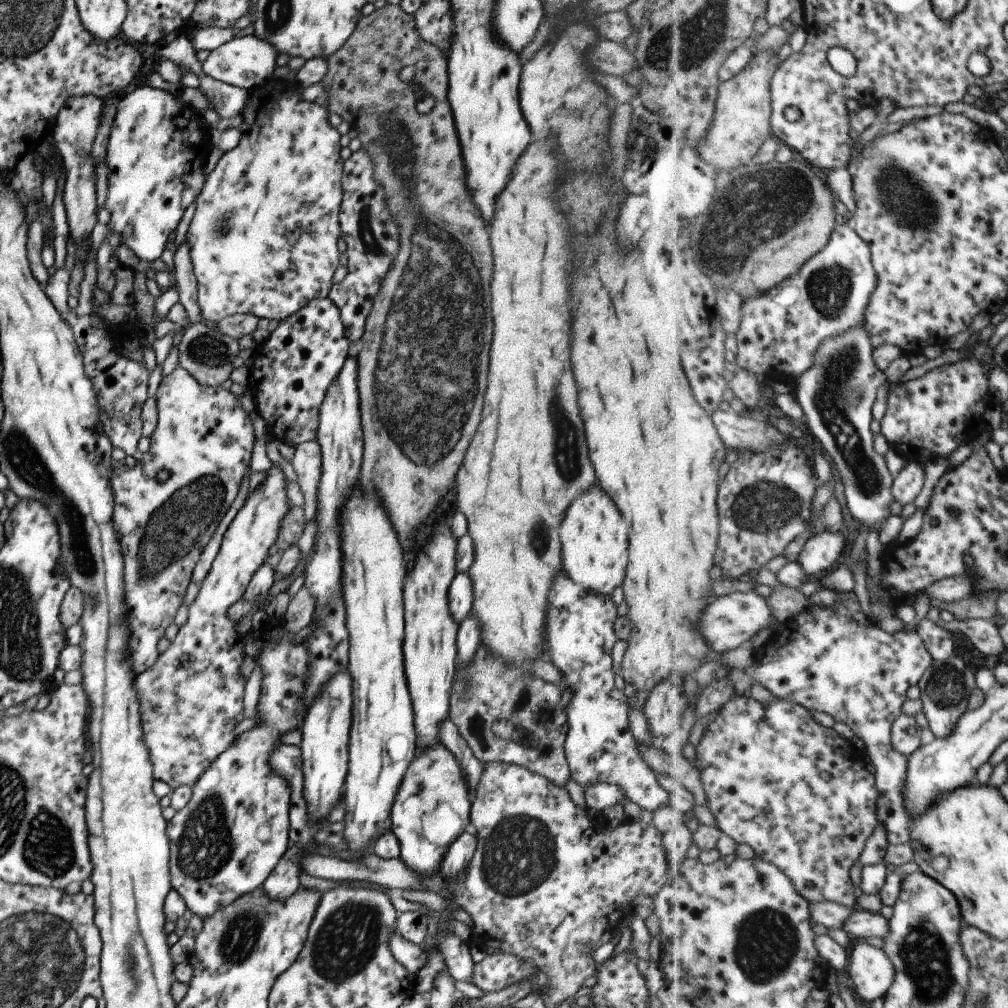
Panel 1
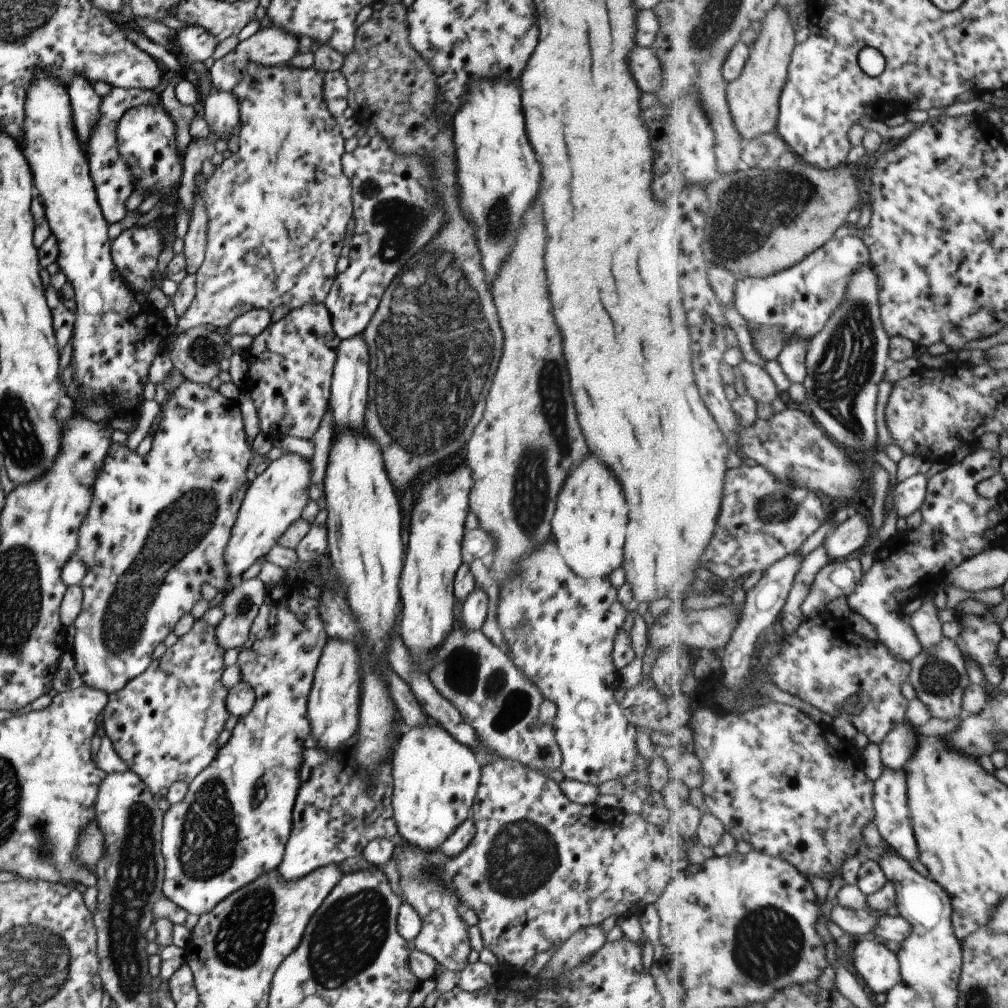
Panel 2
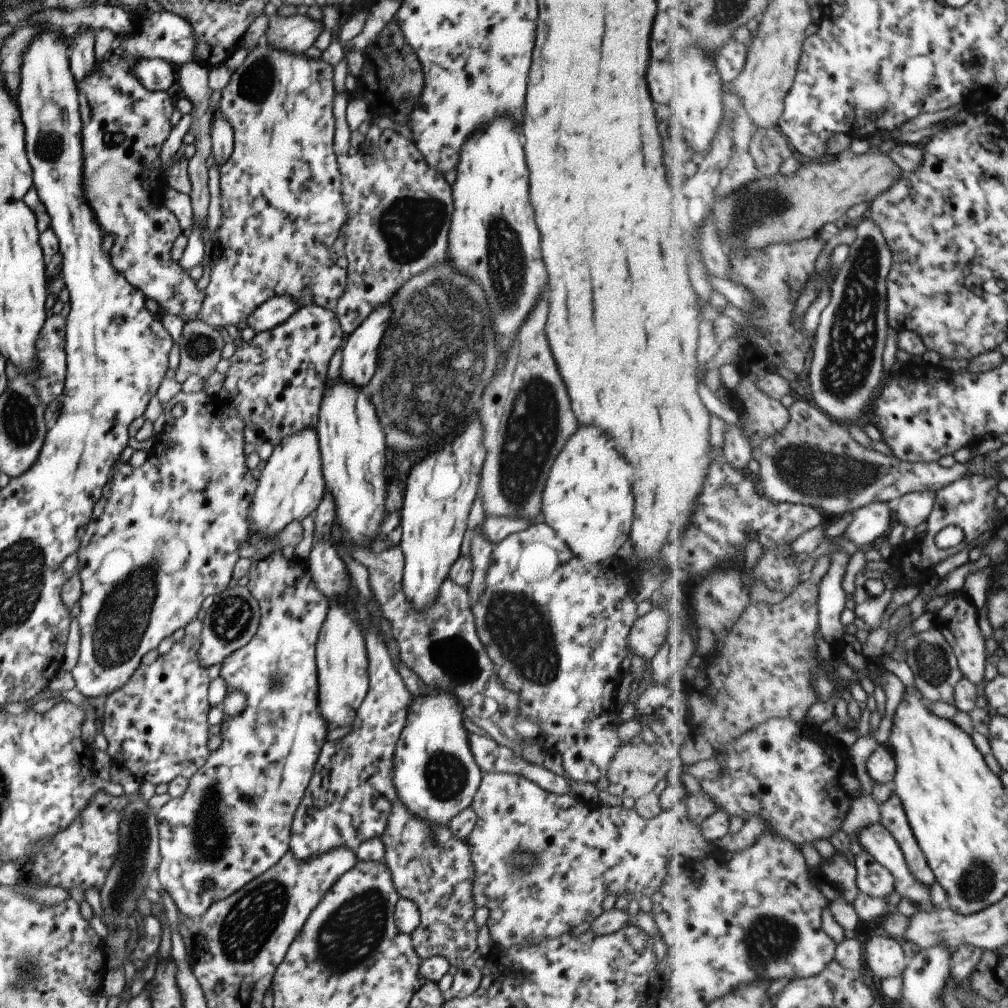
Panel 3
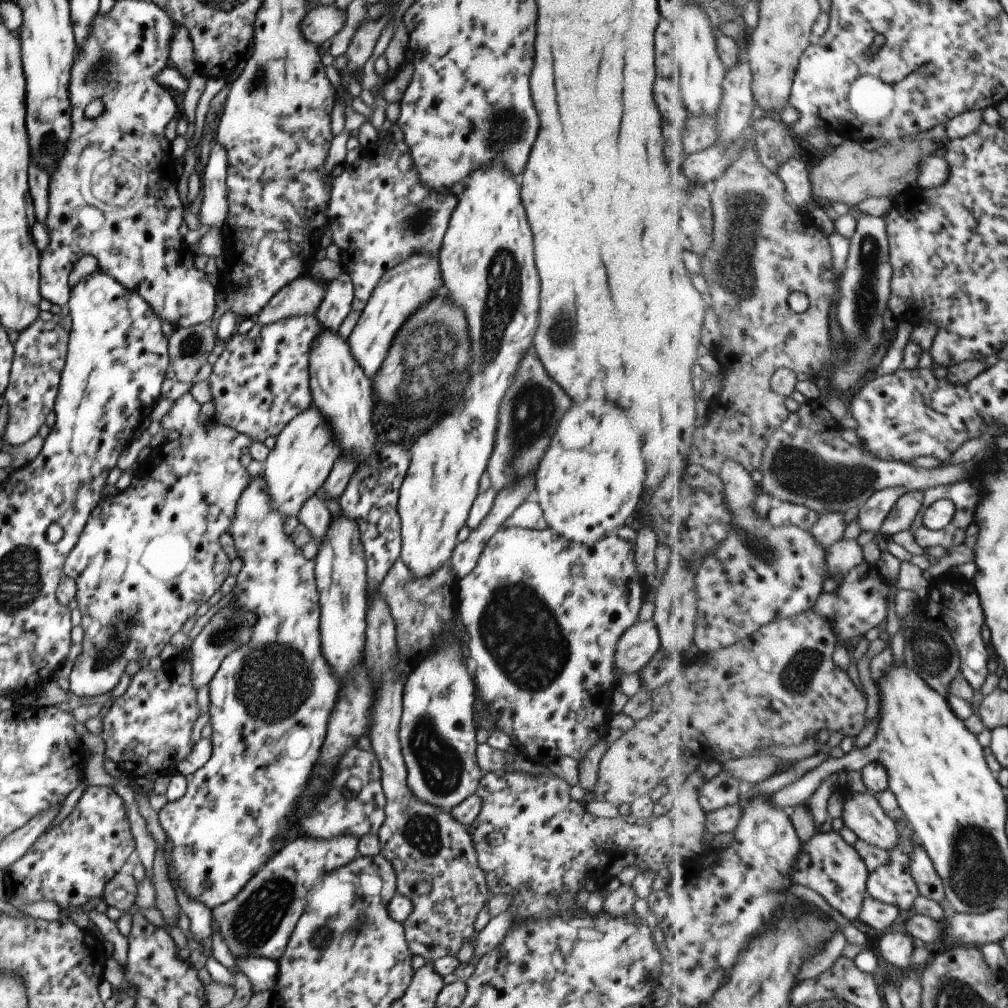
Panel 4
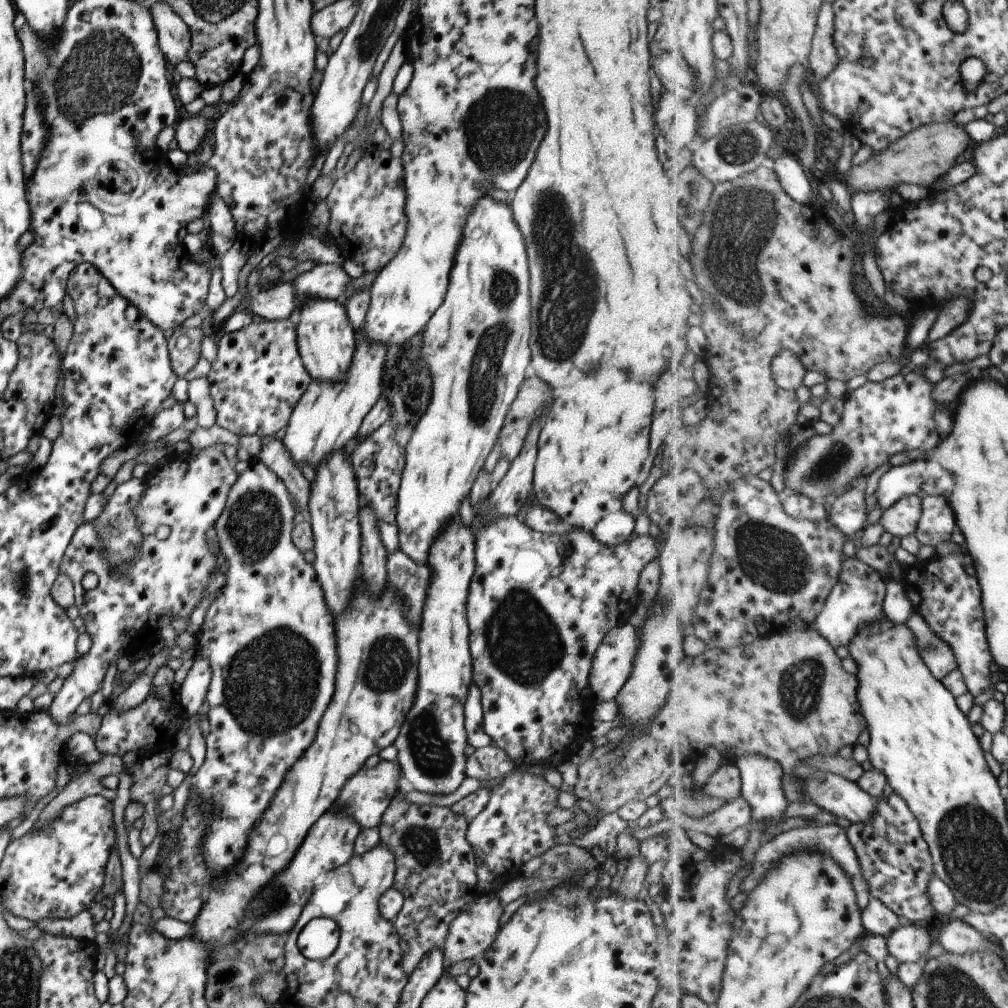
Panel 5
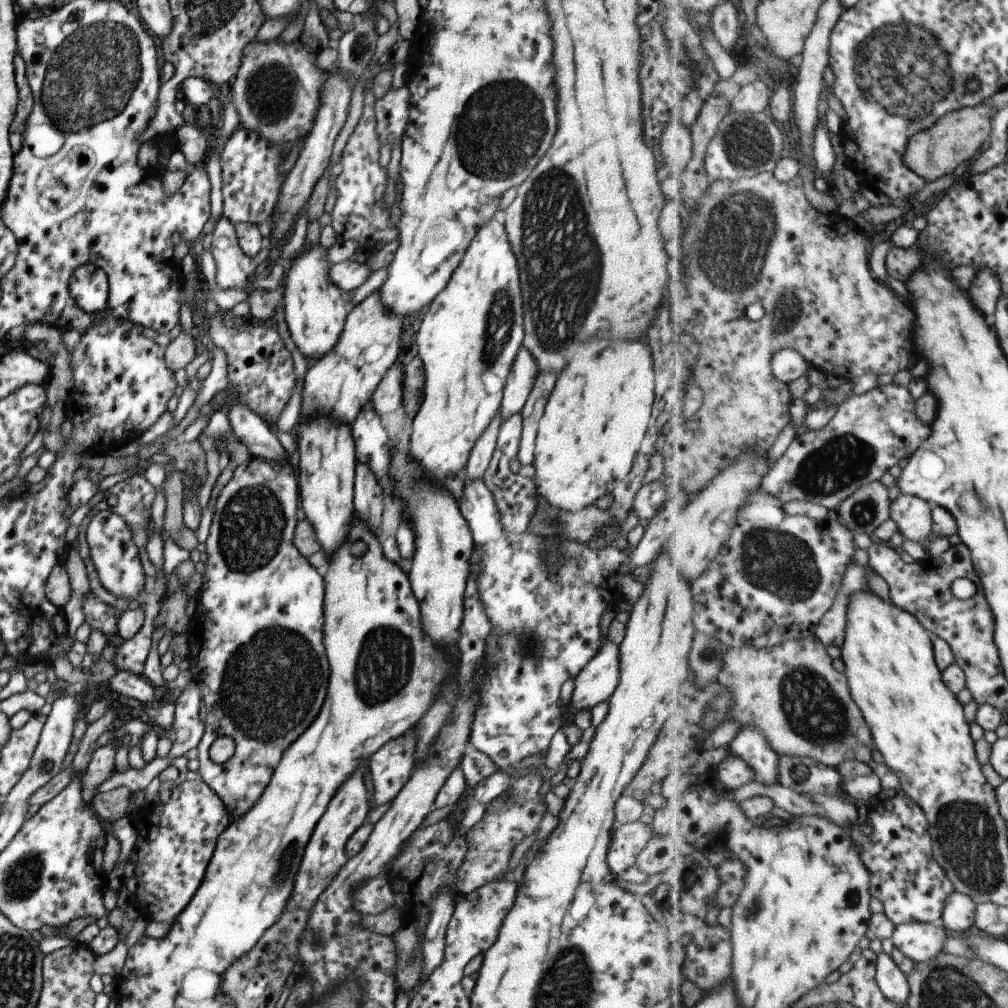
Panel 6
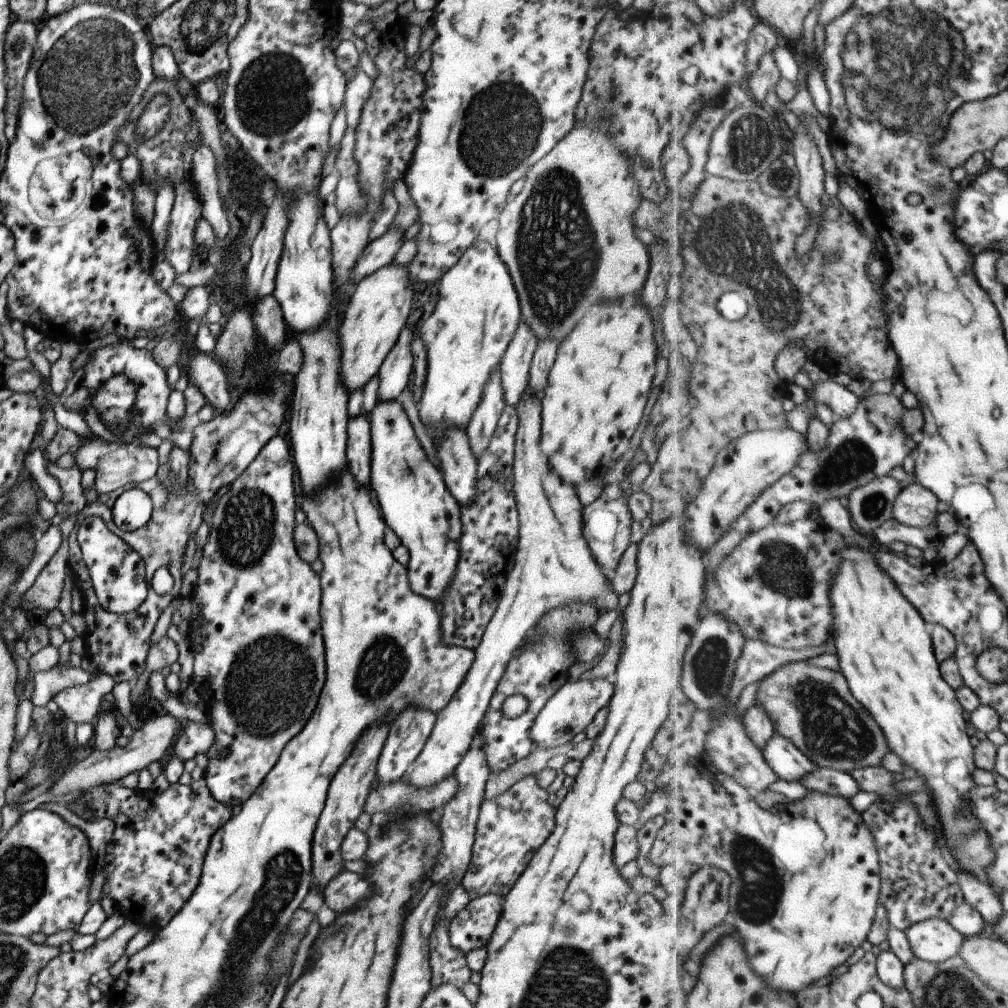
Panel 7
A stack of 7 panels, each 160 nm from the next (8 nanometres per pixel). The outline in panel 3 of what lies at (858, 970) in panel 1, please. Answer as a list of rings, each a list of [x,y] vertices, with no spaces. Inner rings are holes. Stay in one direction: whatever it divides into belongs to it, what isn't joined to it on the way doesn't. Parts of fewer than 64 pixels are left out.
[[[891,935],[874,936],[864,941],[864,959],[879,979],[904,974],[911,959],[905,954],[902,943],[903,940]]]

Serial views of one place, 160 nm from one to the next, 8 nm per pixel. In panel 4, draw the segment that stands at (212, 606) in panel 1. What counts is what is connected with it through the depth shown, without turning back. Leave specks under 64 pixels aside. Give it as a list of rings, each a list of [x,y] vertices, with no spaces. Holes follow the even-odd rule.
[[[313,404],[294,416],[276,435],[274,446],[265,457],[265,468],[261,470],[272,509],[286,517],[296,515],[303,501],[323,484],[339,455],[340,444]],[[179,650],[174,660],[169,660],[161,665],[155,672],[149,668],[137,671],[130,677],[130,682],[125,692],[117,697],[102,719],[102,729],[98,734],[103,740],[104,758],[115,763],[117,770],[129,781],[140,784],[141,777],[147,776],[154,780],[157,776],[172,777],[177,773],[175,766],[185,758],[193,746],[191,728],[198,717],[195,703],[196,691],[190,684],[190,651]]]

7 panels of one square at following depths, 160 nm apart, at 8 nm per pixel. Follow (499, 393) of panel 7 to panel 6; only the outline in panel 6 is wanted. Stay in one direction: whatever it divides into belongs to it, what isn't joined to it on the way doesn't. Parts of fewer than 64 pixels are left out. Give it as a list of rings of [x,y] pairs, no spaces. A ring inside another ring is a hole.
[[[497,411],[485,430],[479,435],[471,447],[463,470],[463,480],[481,479],[484,468],[487,468],[493,449],[495,448],[498,426],[500,425],[500,411]]]

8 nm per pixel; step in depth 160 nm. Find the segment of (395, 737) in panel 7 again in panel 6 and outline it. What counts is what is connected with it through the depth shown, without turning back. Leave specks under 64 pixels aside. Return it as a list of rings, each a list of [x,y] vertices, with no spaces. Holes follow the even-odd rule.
[[[404,733],[385,743],[369,758],[375,806],[390,802],[407,782],[415,763],[415,742],[411,733]]]

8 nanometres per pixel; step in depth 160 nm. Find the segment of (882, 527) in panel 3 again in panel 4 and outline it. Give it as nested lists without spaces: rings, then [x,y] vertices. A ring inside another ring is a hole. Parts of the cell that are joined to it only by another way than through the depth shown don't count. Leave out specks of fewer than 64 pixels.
[[[893,487],[875,492],[859,511],[857,519],[862,530],[874,533],[879,531],[899,498],[905,493],[906,490],[903,487]]]

